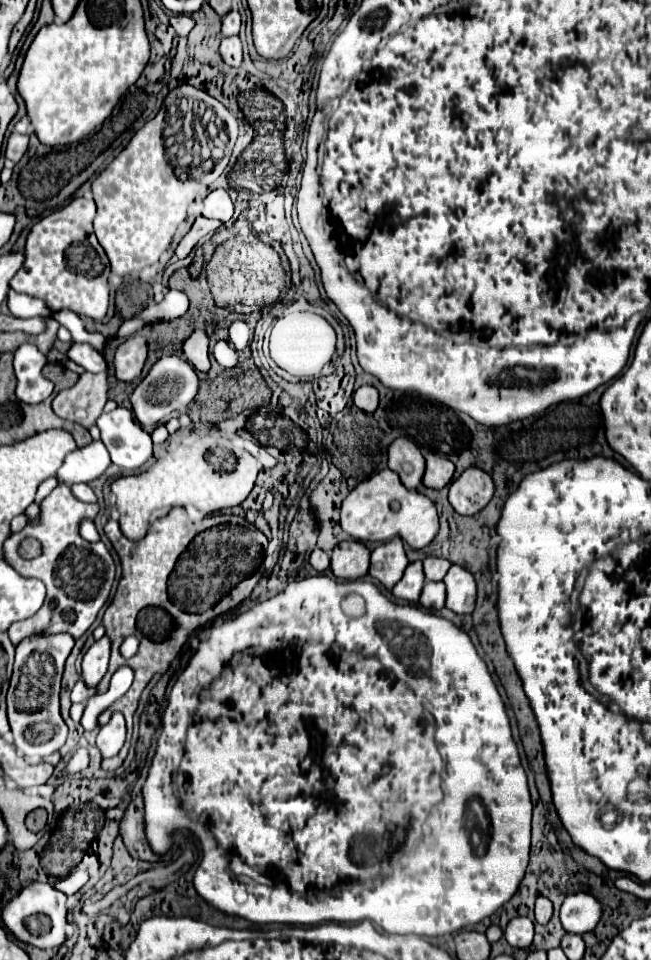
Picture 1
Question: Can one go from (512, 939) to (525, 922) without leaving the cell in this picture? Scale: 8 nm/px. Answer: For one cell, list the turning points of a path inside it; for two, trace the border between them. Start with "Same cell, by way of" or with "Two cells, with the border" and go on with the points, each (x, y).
Same cell, by way of (513, 928)

